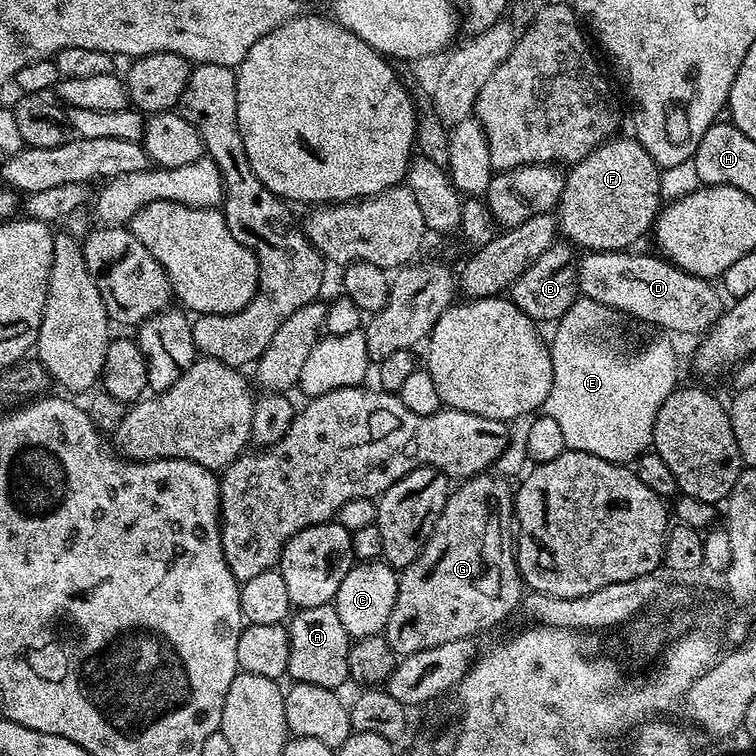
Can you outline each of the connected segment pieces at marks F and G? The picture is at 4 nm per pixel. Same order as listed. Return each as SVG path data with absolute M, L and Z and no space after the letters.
M620 139L606 140L585 160L579 160L567 173L558 205L558 228L563 239L571 242L577 249L584 248L583 250L588 252L623 252L631 249L647 232L649 235L650 229L655 225L656 217L660 214L661 168L656 165L654 158L642 147L639 140Z
M499 474L469 476L457 484L460 485L449 491L446 506L420 556L399 573L398 598L386 629L390 650L394 650L397 657L403 658L459 639L473 639L479 632L490 631L519 606L520 595L526 592L513 547L516 522L513 485L508 485L511 483Z

